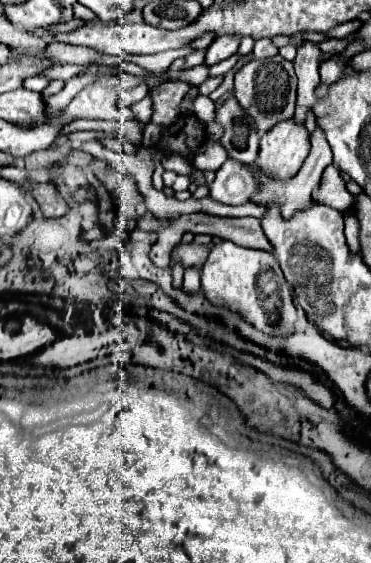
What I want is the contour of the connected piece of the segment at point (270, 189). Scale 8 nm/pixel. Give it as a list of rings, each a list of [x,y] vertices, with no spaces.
[[[316,128],[316,130],[314,130],[314,136],[312,136],[310,154],[308,154],[308,158],[304,160],[300,172],[298,172],[292,180],[286,180],[286,182],[284,182],[284,180],[270,180],[266,174],[260,174],[260,170],[256,170],[256,182],[258,182],[260,186],[256,188],[256,194],[252,196],[252,202],[254,202],[254,204],[264,204],[264,206],[268,206],[270,202],[274,202],[274,204],[278,204],[282,218],[288,220],[288,218],[292,218],[296,212],[300,212],[300,208],[308,208],[308,204],[310,204],[310,194],[312,194],[312,190],[318,188],[322,170],[324,170],[328,164],[332,164],[332,160],[330,160],[330,148],[328,148],[328,142],[324,140],[324,134]]]

